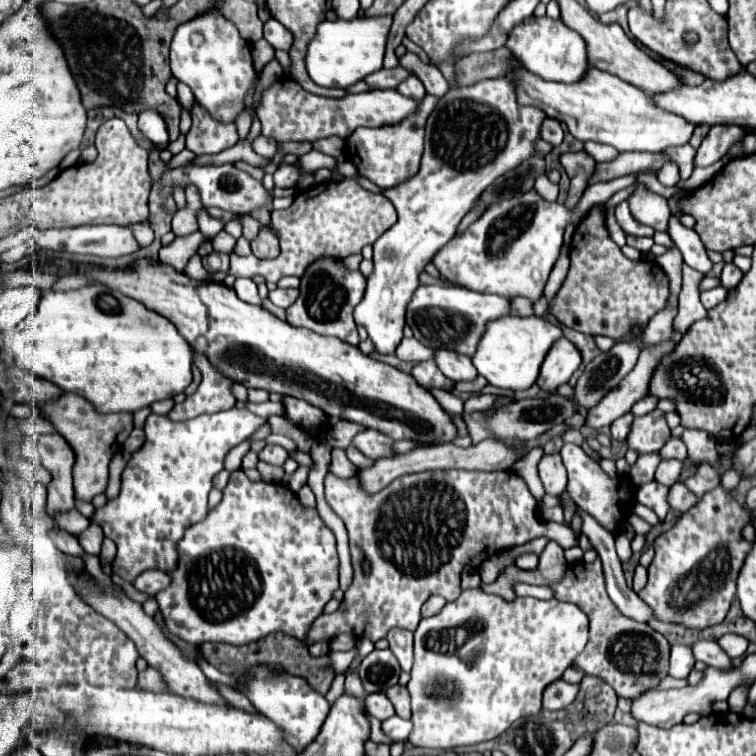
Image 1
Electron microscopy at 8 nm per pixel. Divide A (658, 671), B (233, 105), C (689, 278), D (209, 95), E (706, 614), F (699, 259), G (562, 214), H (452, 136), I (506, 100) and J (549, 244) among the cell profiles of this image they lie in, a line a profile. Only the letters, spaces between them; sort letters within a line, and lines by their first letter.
A
B D
C
E
F
G J
H I

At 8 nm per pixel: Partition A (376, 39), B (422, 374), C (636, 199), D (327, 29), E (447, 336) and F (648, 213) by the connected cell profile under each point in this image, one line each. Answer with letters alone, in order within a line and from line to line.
A D
B
C F
E

